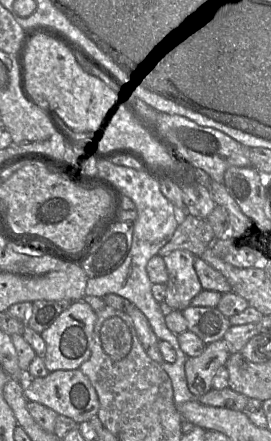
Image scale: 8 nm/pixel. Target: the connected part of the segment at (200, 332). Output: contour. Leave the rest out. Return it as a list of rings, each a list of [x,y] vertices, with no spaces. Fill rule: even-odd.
[[[188,306],[182,311],[188,330],[195,333],[206,345],[224,337],[230,328],[229,318],[217,307]]]

